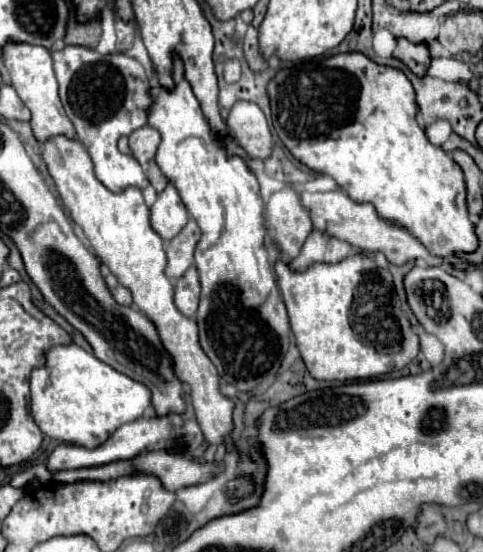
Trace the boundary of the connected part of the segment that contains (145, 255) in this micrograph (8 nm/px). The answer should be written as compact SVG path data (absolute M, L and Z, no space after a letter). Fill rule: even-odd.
M55 135L47 139L43 143L43 161L73 221L81 225L101 263L105 263L119 279L119 283L123 283L133 293L135 305L155 323L163 347L175 359L175 375L179 375L183 383L191 385L189 395L205 441L217 445L223 443L223 439L233 427L233 403L225 395L221 395L215 365L199 347L195 319L189 319L179 313L173 303L173 285L165 277L167 259L163 251L163 241L149 225L149 209L141 197L141 191L137 187L127 187L121 193L113 193L103 183L99 183L93 173L91 157L79 139L69 139L65 135Z

